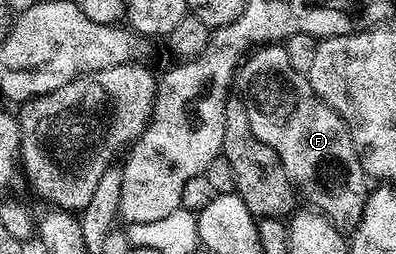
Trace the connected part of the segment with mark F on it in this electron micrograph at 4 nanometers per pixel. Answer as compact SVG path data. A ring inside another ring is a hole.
M259 45L249 52L241 60L240 66L236 72L236 91L237 94L244 101L246 106L246 112L248 113L248 125L252 125L252 133L256 133L256 137L260 137L260 141L264 141L264 145L268 145L272 149L276 149L276 157L280 157L280 161L284 165L284 173L288 173L290 182L294 184L295 188L307 199L309 206L315 211L321 211L327 219L333 223L334 228L337 231L343 233L353 232L354 228L357 227L358 221L364 211L364 205L366 204L366 197L368 194L368 176L365 169L362 167L360 157L356 153L356 145L352 141L350 136L350 130L348 125L341 119L335 111L333 111L326 102L320 98L319 95L312 89L309 78L301 75L296 69L292 69L292 61L288 61L288 53L286 52L285 46L282 45Z

